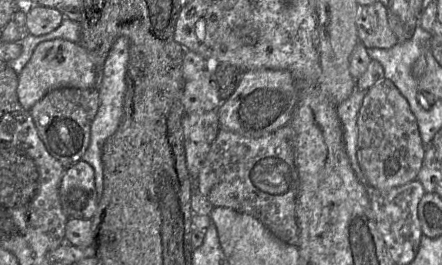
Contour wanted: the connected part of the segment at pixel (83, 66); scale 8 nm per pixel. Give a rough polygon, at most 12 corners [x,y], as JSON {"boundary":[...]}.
{"boundary":[[40,43],[18,74],[25,110],[59,88],[98,90],[80,43]]}

